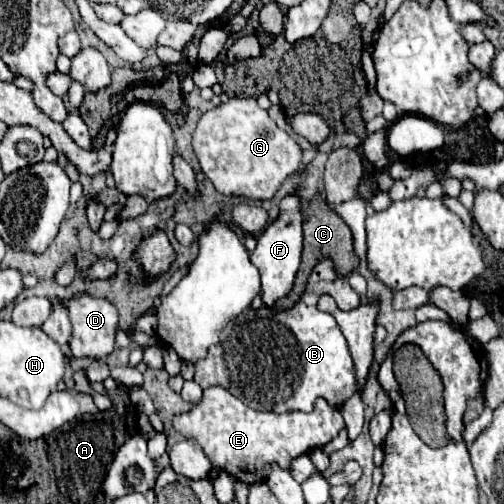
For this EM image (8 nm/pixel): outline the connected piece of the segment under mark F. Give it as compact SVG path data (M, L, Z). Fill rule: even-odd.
M289 194L279 204L279 216L263 230L263 234L257 238L257 248L251 254L251 262L257 266L261 274L263 284L263 304L275 306L275 302L289 294L295 274L299 270L301 262L301 248L303 248L303 232L301 232L301 198L295 194Z

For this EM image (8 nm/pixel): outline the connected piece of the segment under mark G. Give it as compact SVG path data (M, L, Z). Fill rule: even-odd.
M229 98L217 108L207 110L193 132L193 150L201 164L201 170L213 182L213 186L225 196L245 196L249 200L269 200L281 188L285 178L293 174L303 158L301 146L271 120L267 110L259 108L257 98Z

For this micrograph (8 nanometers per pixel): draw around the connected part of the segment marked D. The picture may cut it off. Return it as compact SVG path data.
M79 294L67 300L69 320L73 326L73 334L69 340L71 354L75 358L105 358L115 348L115 332L117 332L117 310L113 304L109 304L103 298L95 298L89 294Z

